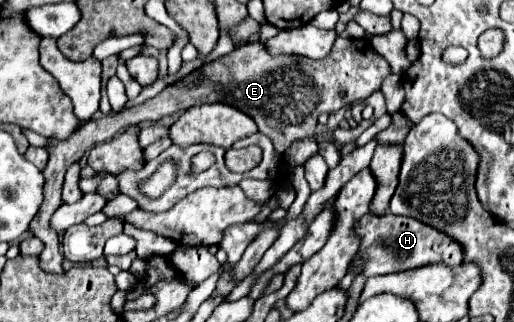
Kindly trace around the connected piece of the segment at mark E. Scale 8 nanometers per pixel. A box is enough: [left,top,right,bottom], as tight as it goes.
[30,38,390,272]

